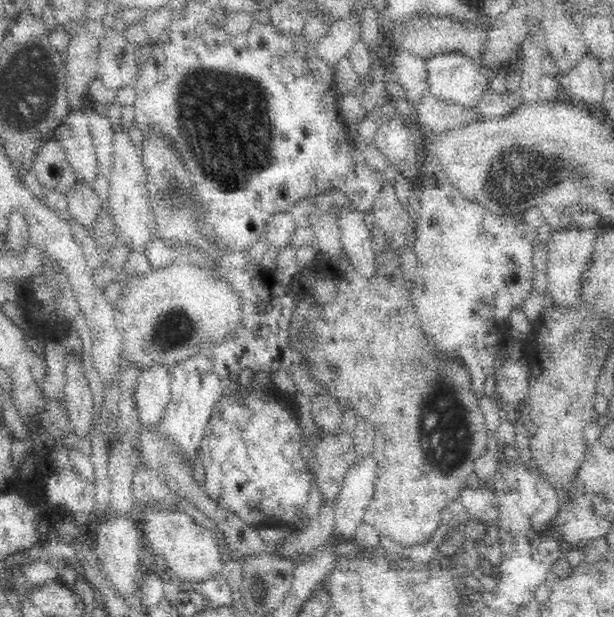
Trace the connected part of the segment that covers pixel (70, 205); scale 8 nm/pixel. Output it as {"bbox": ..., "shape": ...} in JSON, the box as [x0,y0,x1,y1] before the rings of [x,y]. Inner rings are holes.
{"bbox":[61,182,106,228],"shape":[[[76,182],[73,190],[69,190],[61,207],[75,216],[75,220],[84,227],[90,228],[106,207],[97,190],[85,183]]]}

